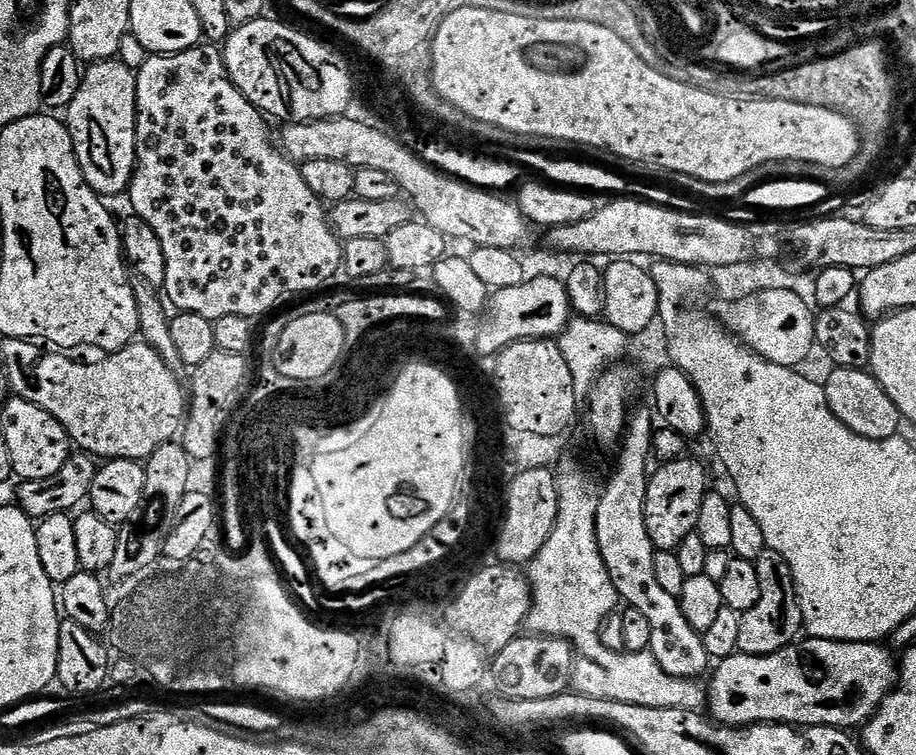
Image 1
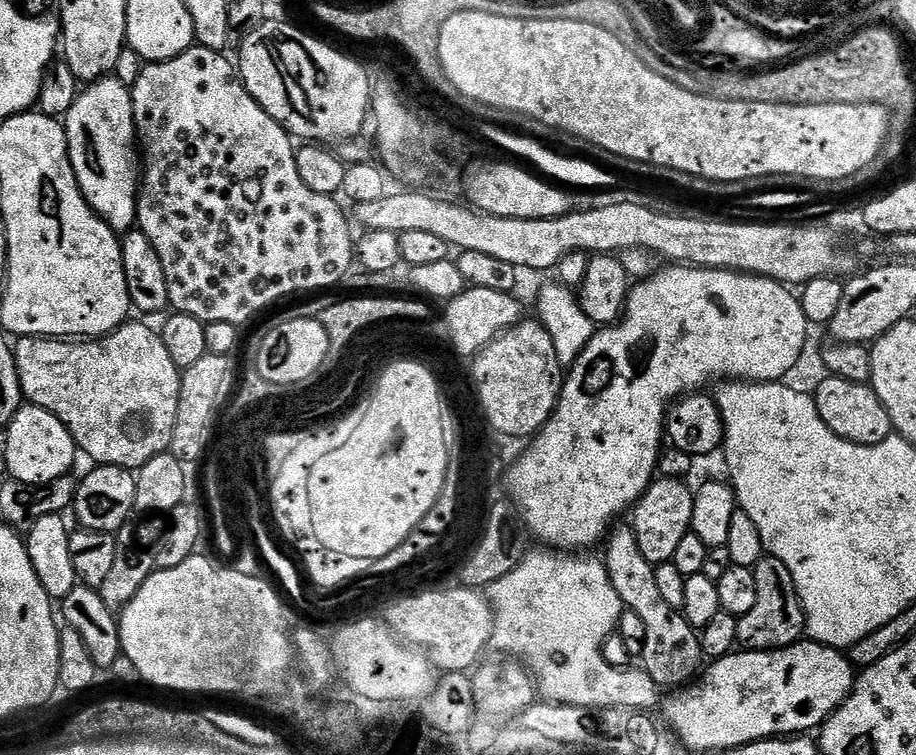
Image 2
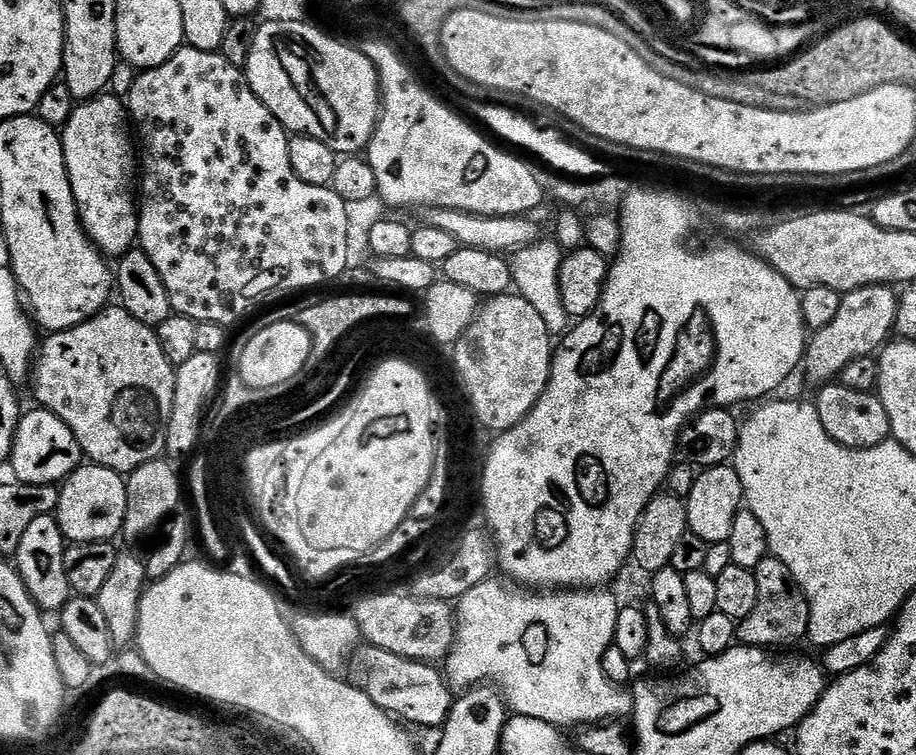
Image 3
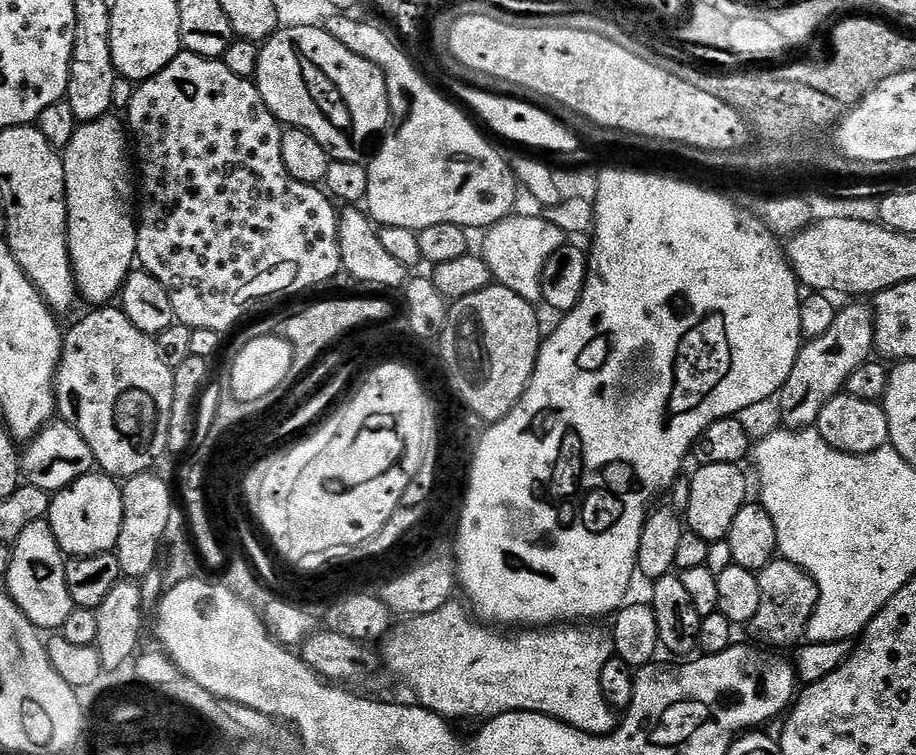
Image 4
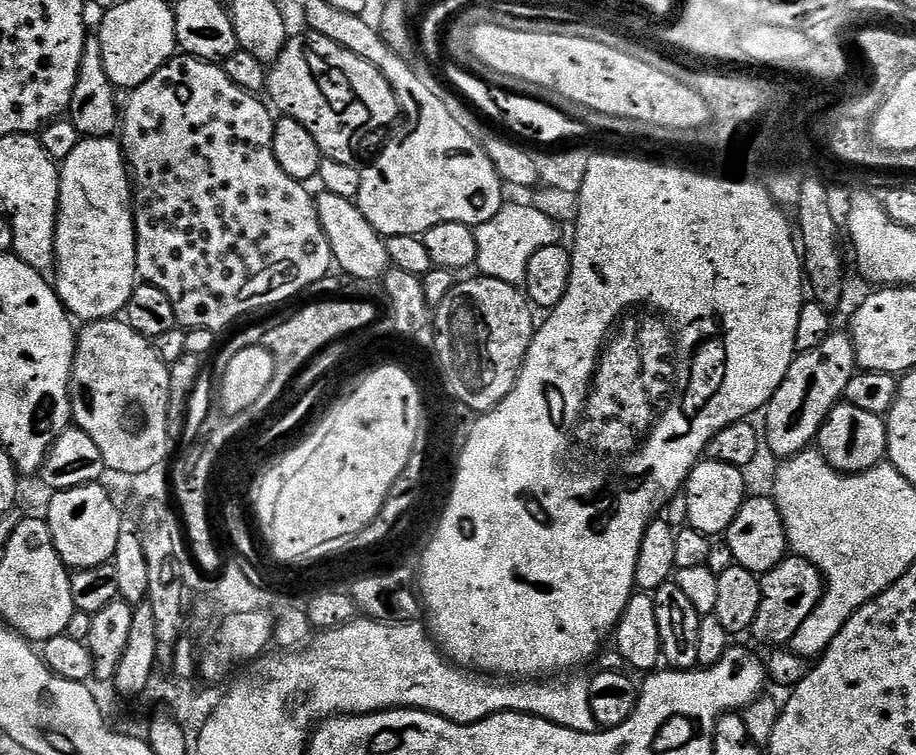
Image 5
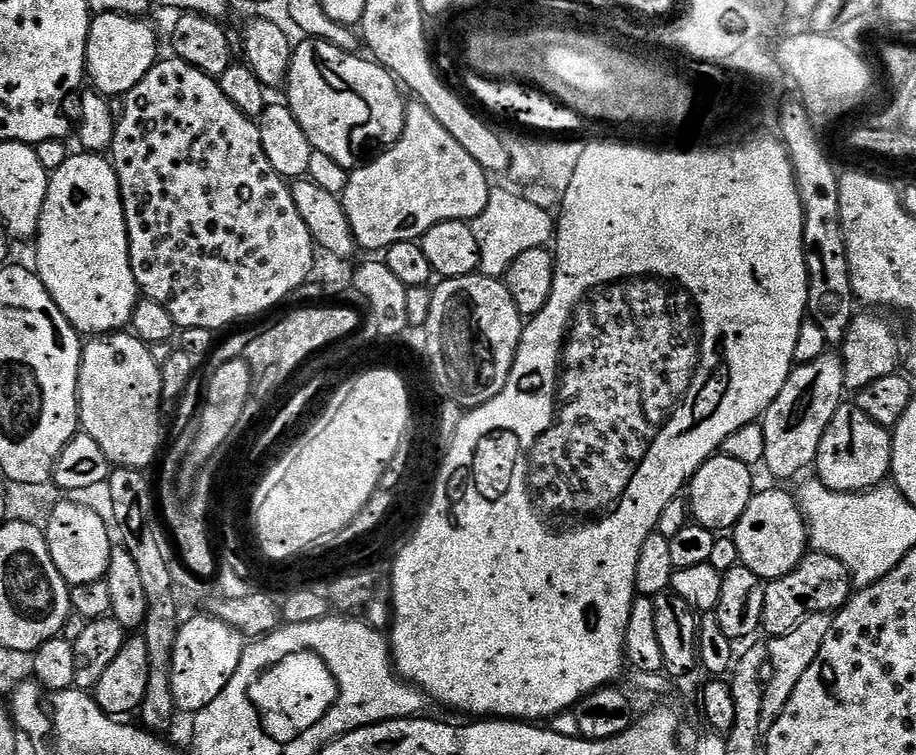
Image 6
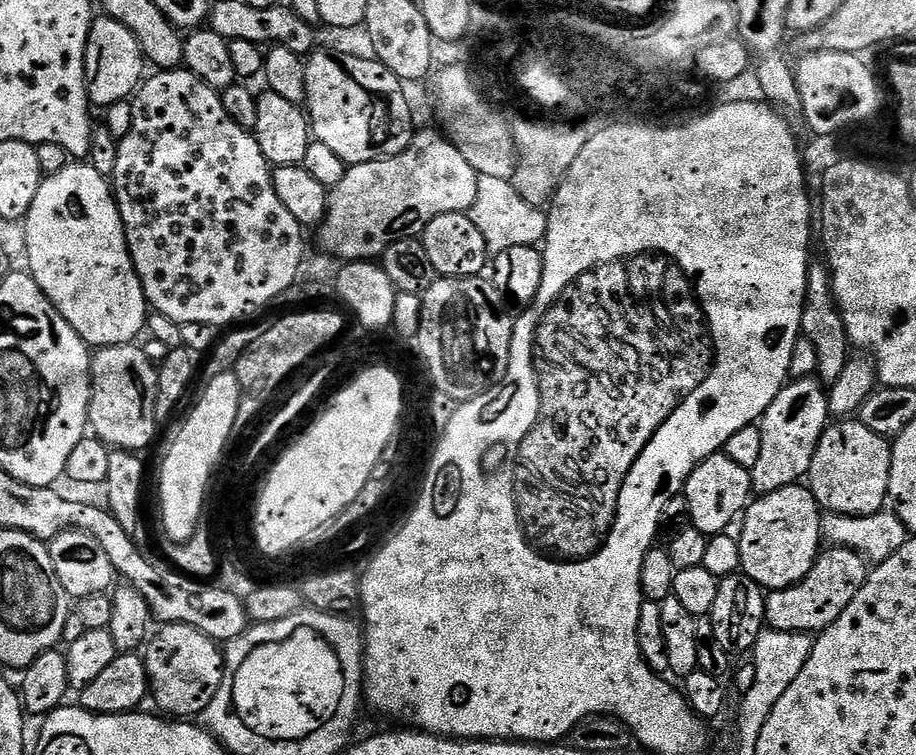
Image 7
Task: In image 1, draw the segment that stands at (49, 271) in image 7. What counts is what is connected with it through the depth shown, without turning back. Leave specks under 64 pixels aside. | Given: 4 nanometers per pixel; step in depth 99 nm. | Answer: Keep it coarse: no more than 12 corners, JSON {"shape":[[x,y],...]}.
{"shape":[[89,63],[66,109],[74,154],[101,198],[136,168],[136,72]]}

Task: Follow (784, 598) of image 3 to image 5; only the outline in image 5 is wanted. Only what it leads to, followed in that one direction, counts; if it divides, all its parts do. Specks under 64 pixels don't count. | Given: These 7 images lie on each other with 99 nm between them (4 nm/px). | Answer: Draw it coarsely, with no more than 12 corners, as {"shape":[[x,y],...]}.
{"shape":[[785,556],[760,576],[750,636],[791,645],[824,597],[824,575]]}

